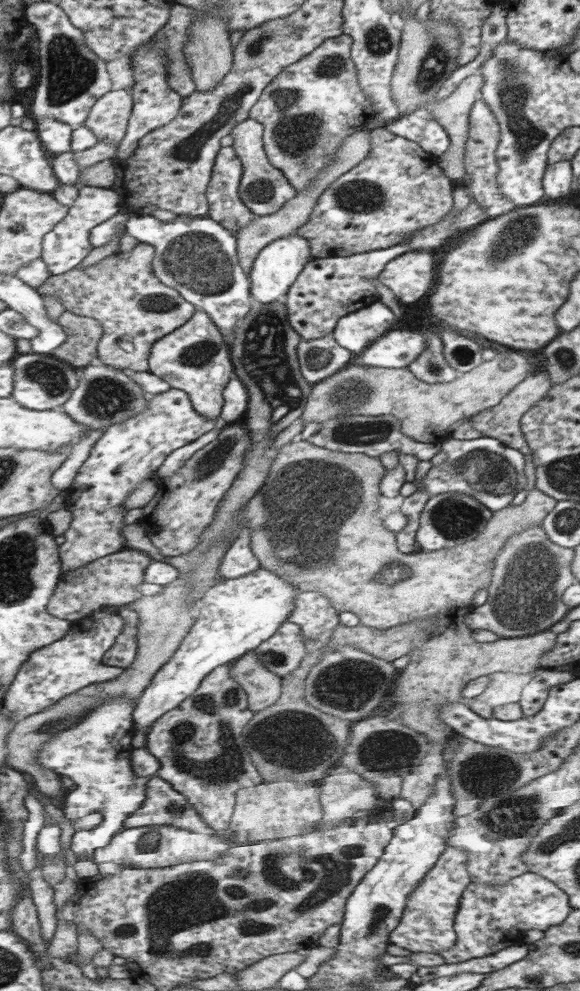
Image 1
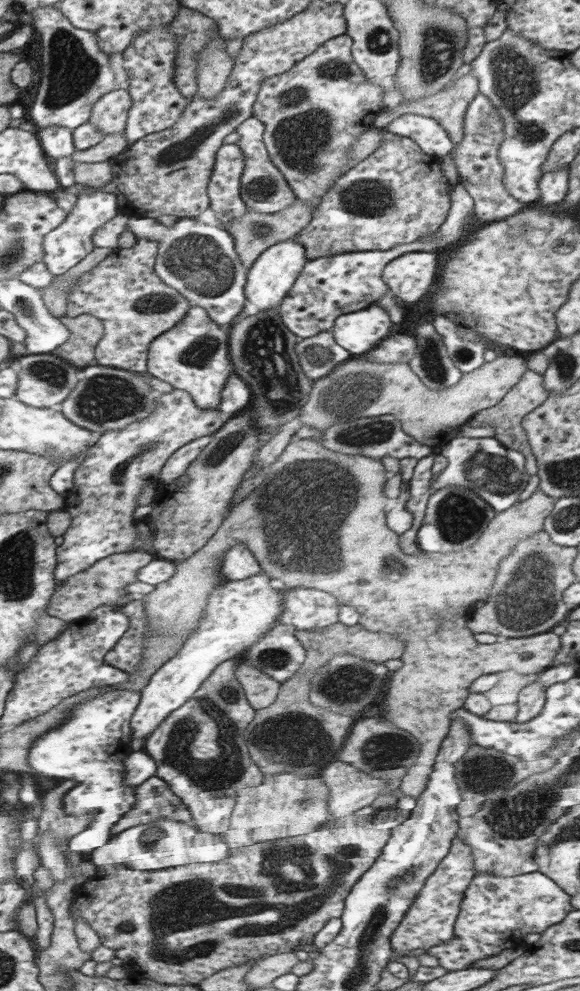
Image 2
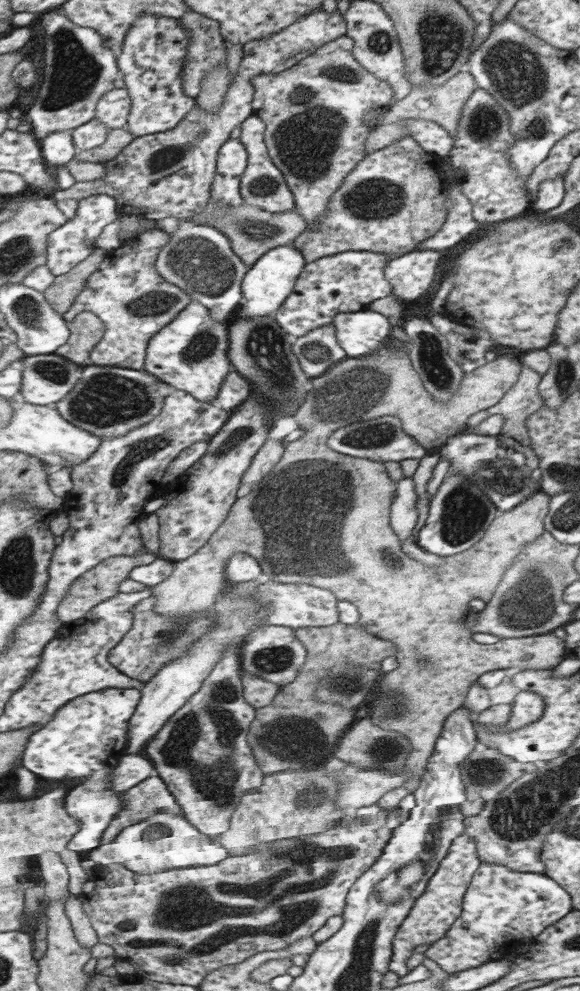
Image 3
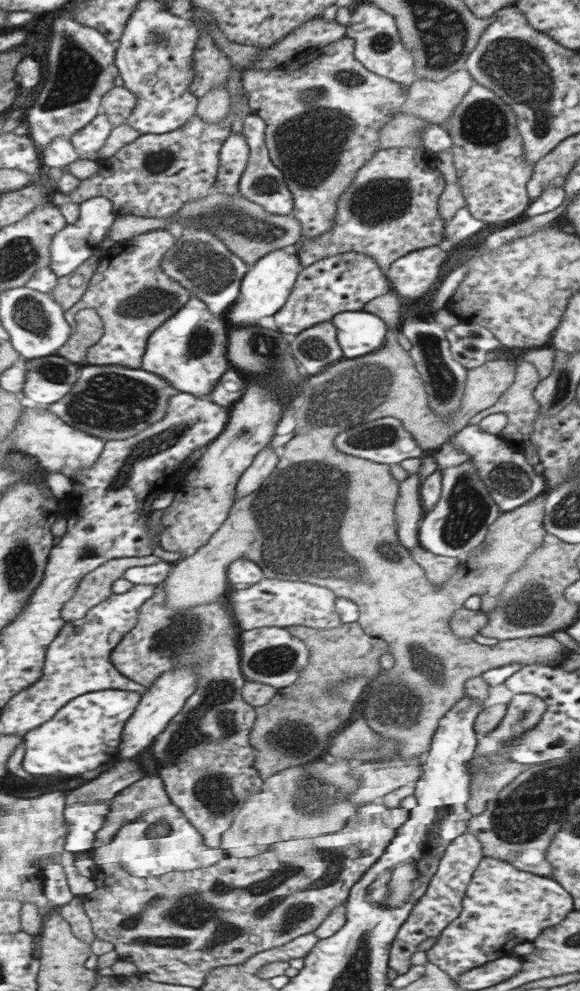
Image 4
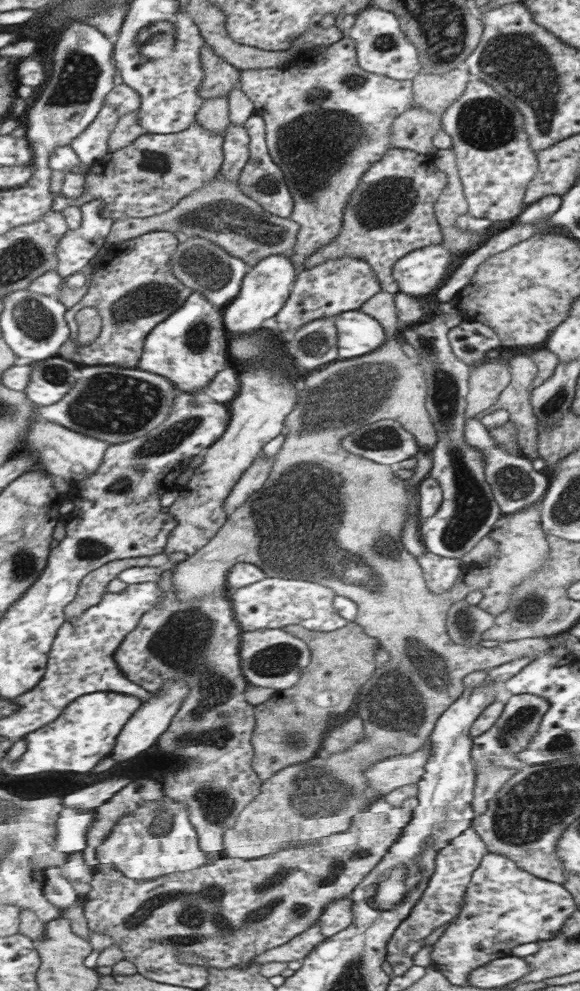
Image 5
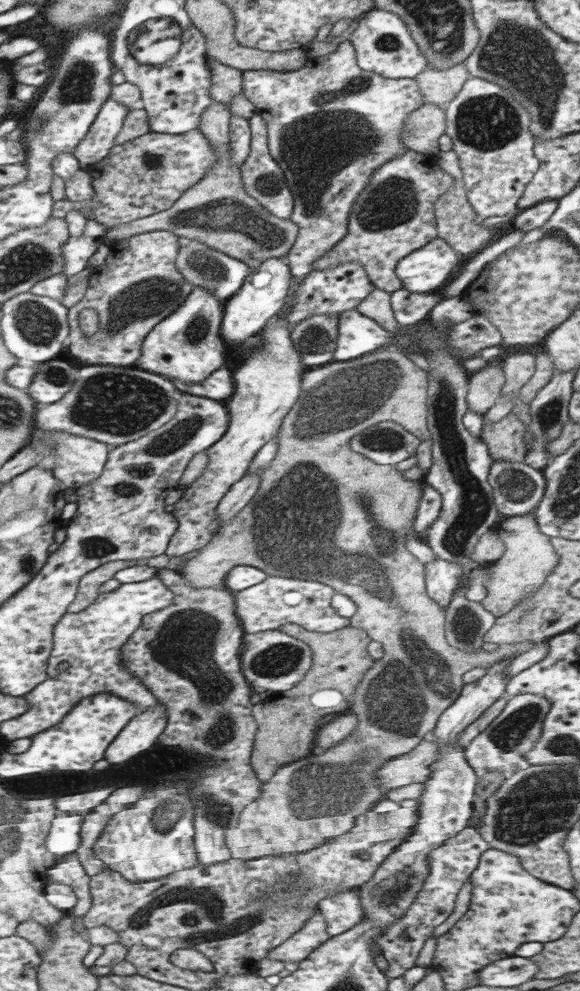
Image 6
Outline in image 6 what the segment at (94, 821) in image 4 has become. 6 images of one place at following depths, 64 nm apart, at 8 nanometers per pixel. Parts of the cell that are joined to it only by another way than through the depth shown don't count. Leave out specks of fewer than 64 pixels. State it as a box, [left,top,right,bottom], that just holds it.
[47,814,85,858]

